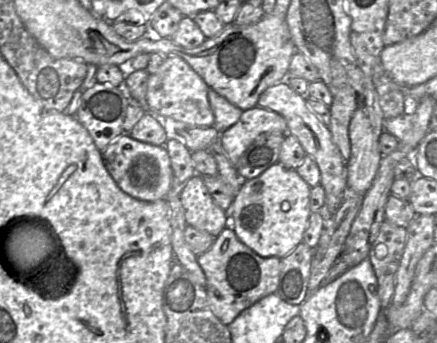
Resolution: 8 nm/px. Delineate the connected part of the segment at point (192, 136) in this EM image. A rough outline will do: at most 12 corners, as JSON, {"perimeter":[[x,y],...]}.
{"perimeter":[[152,115],[168,140],[180,139],[191,152],[208,150],[219,140],[213,126],[190,126]]}

